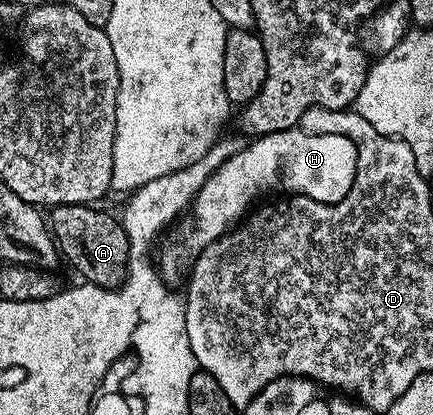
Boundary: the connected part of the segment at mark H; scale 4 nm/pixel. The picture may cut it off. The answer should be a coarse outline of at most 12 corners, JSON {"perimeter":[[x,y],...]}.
{"perimeter":[[294,129],[256,136],[176,224],[161,278],[240,223],[257,194],[338,203],[357,147]]}

